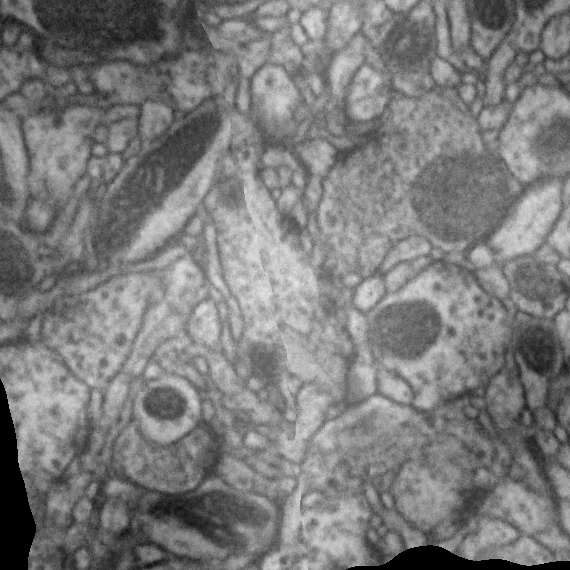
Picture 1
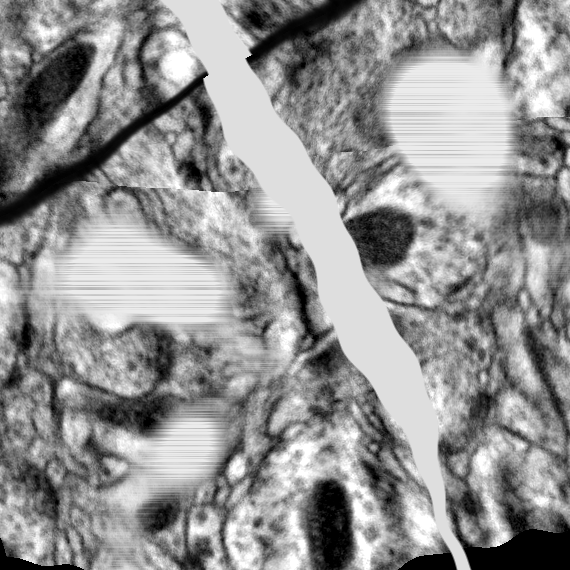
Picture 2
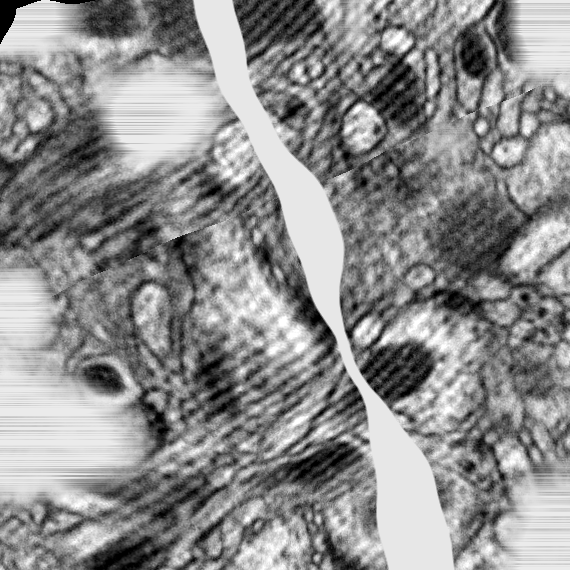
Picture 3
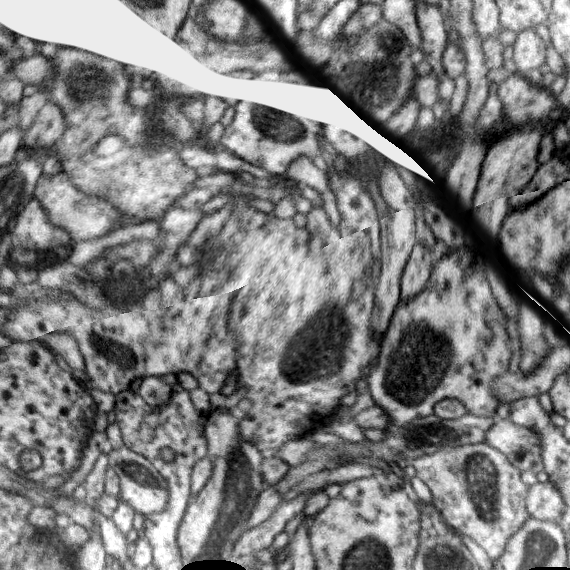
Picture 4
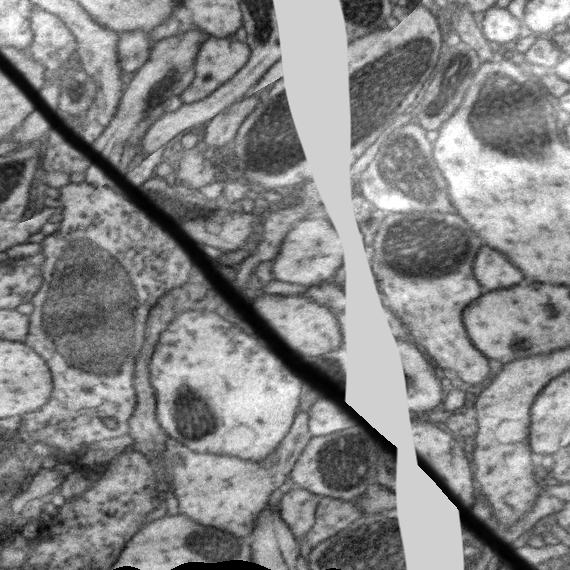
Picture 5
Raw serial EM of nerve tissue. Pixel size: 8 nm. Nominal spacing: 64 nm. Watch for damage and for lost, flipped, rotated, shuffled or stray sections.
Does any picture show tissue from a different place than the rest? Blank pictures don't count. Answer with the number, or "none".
5

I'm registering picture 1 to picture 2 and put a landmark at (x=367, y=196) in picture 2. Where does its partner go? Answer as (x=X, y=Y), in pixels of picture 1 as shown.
(x=408, y=286)

